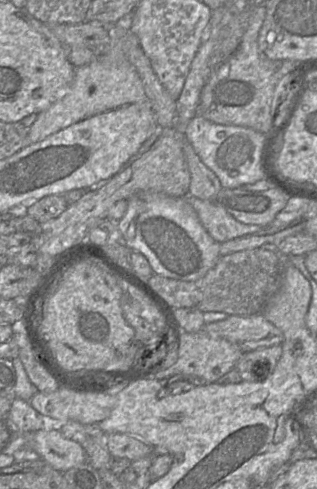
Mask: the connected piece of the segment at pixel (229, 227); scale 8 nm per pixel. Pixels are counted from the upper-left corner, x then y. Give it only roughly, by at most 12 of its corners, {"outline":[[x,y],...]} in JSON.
{"outline":[[182,197],[218,243],[263,228],[239,222],[215,201]]}

